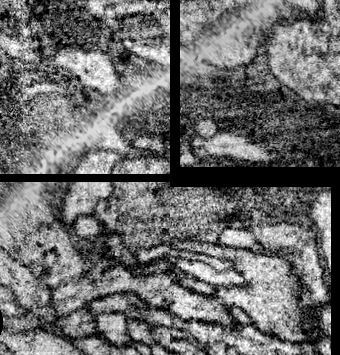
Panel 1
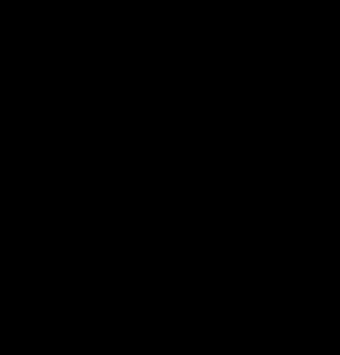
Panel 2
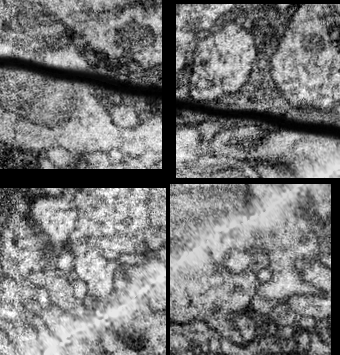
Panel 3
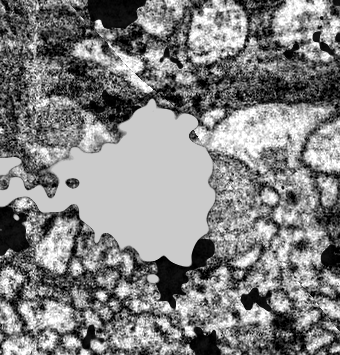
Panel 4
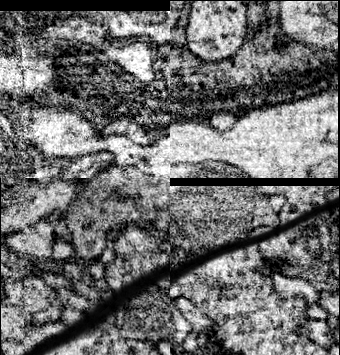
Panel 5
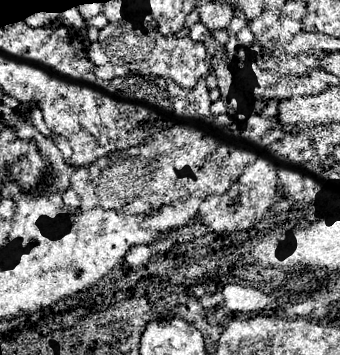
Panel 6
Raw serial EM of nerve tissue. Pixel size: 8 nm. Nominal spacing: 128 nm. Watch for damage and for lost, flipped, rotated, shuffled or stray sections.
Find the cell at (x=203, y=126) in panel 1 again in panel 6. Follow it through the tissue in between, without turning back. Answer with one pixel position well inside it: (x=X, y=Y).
(x=139, y=254)

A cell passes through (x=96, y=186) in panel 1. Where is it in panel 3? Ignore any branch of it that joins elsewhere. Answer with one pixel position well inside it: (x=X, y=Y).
(x=57, y=218)

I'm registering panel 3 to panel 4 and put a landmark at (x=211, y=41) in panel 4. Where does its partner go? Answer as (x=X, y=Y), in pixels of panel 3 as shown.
(x=215, y=73)

